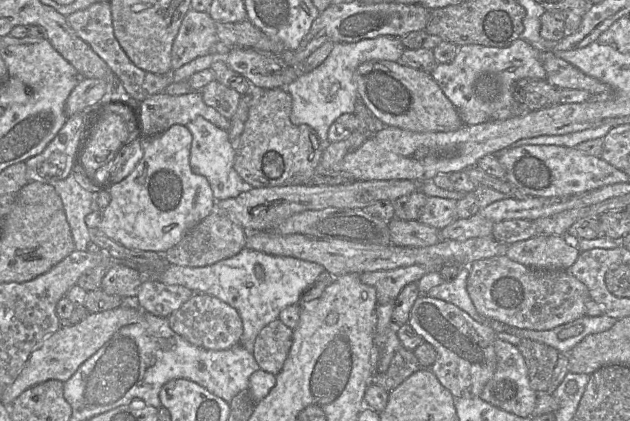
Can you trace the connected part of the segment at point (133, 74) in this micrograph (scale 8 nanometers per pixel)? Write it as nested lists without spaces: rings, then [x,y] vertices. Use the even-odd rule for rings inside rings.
[[[97,2],[86,9],[76,11],[67,16],[67,21],[76,34],[109,66],[124,86],[124,95],[138,107],[138,103],[150,96],[163,93],[173,82],[171,73],[156,75],[143,71],[131,62],[114,35],[109,2]]]

